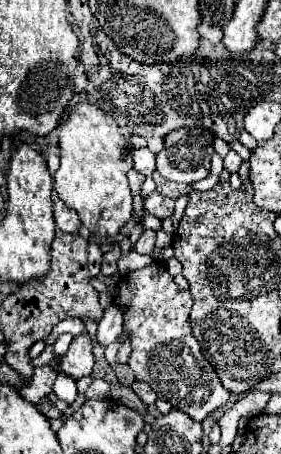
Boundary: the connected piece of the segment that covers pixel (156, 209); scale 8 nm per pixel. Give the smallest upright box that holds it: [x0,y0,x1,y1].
[145,192,175,220]

